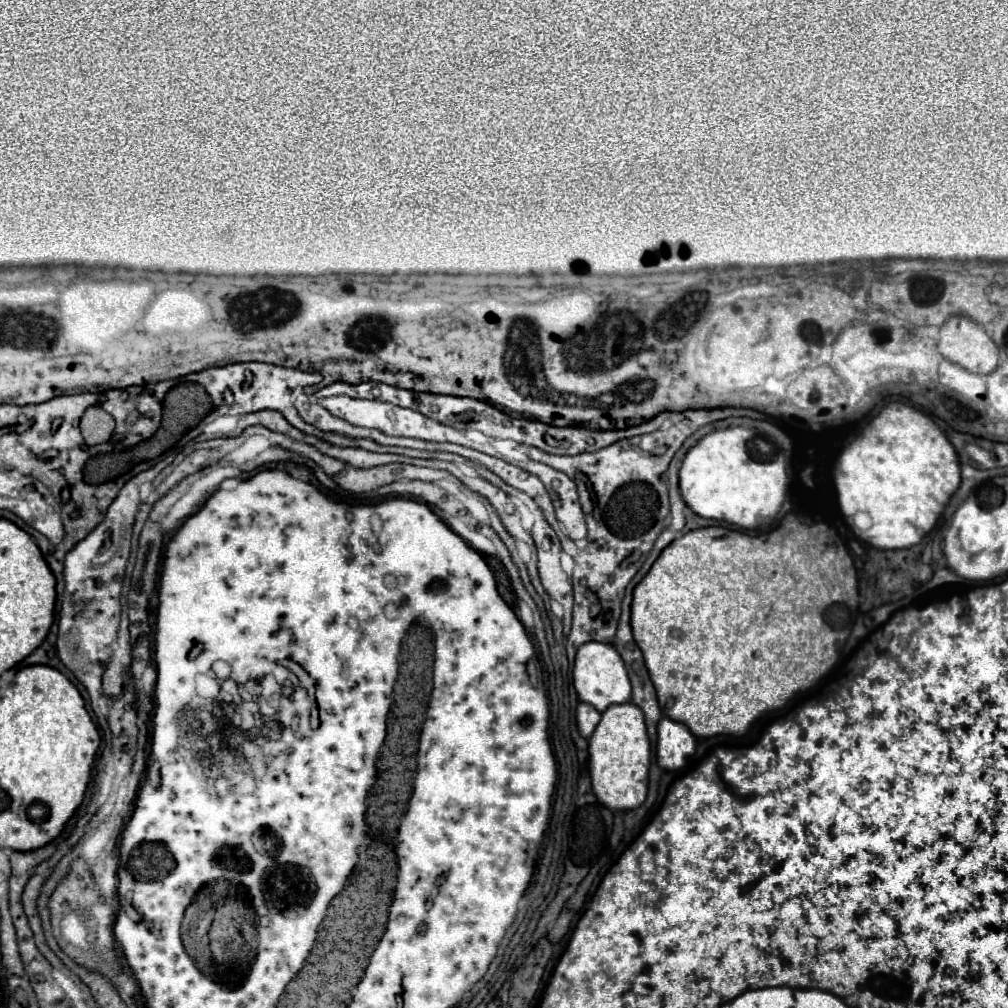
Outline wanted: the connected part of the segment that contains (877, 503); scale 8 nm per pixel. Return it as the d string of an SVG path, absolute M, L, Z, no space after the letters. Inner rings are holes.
M898 401L888 403L862 429L862 433L842 451L834 467L834 485L842 515L854 517L858 511L868 513L872 517L872 527L860 531L860 537L878 549L906 549L918 545L934 529L960 483L961 470L956 451L940 427L922 411Z

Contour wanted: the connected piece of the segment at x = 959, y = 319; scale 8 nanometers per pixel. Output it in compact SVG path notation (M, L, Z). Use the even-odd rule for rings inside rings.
M952 315L940 327L938 351L948 361L978 375L992 373L1000 361L1000 351L982 325L964 315Z

